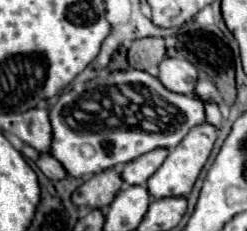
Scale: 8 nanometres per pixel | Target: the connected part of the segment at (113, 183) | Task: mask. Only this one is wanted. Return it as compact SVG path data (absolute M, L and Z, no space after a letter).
M109 168L109 170L95 174L83 186L79 186L71 194L71 200L75 206L87 206L93 210L107 210L107 206L117 196L121 186L123 186L123 180L119 180L119 172Z

